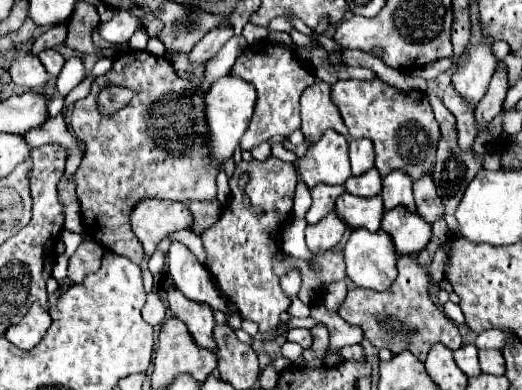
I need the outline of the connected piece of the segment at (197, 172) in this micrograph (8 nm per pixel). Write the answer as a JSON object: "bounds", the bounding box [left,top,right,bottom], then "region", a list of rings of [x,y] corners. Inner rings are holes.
{"bounds":[68,50,220,260],"region":[[[128,50],[118,52],[114,68],[108,74],[98,76],[92,82],[90,94],[74,104],[68,124],[76,140],[86,146],[82,162],[74,174],[76,194],[82,206],[82,220],[86,232],[92,232],[92,236],[104,248],[130,260],[144,260],[144,248],[140,246],[140,240],[136,240],[136,234],[130,230],[128,212],[122,212],[122,200],[126,200],[128,204],[136,204],[148,196],[180,202],[216,198],[216,174],[220,172],[220,164],[216,164],[216,160],[210,160],[208,156],[208,144],[206,144],[208,126],[204,124],[204,96],[206,94],[198,86],[194,86],[188,78],[180,78],[176,74],[168,58]],[[110,84],[134,90],[136,96],[114,116],[104,116],[98,108],[98,96],[102,88]]]}

